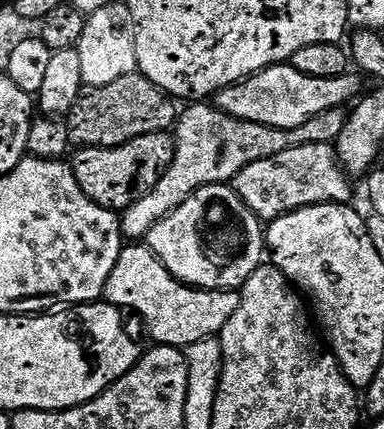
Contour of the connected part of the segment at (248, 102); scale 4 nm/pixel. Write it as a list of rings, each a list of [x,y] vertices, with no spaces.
[[[289,63],[272,65],[245,81],[221,89],[216,95],[216,108],[241,121],[260,123],[273,129],[298,129],[324,111],[349,106],[359,96],[359,78],[353,76],[312,79],[312,75],[300,75],[300,71],[293,69]]]

